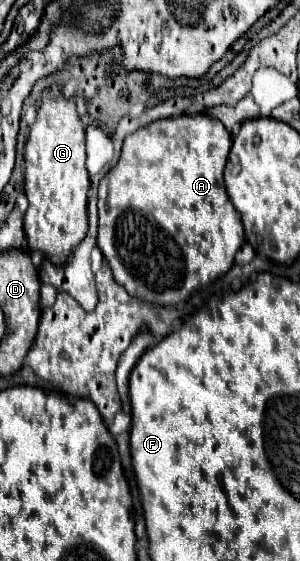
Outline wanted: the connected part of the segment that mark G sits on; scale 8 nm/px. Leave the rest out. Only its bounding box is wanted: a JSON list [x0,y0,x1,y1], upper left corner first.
[24,91,88,265]

